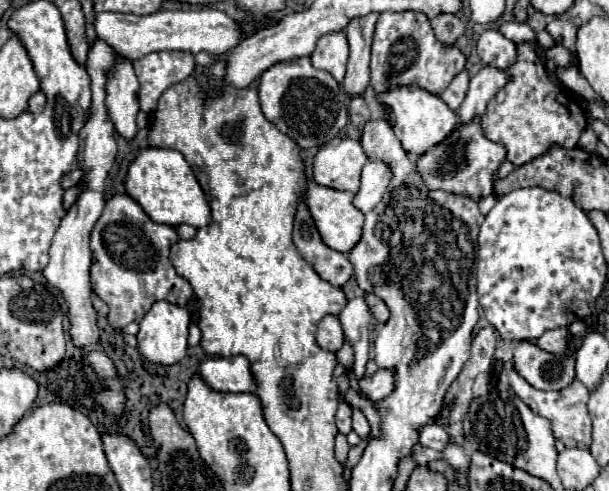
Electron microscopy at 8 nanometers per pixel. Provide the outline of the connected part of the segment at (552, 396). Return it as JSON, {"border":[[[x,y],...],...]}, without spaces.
{"border":[[[510,371],[508,379],[510,379],[510,387],[514,389],[514,393],[536,415],[546,417],[546,419],[552,421],[552,431],[554,431],[556,439],[560,439],[566,447],[578,447],[578,449],[588,449],[590,447],[590,441],[592,441],[592,419],[590,419],[588,409],[586,409],[590,391],[578,379],[574,379],[566,389],[560,389],[560,391],[540,391],[540,389],[534,389],[516,371]]]}

